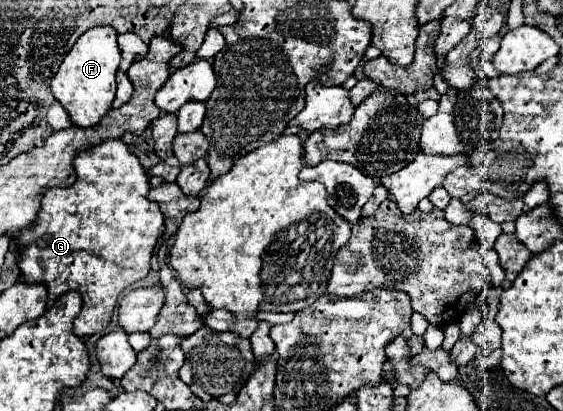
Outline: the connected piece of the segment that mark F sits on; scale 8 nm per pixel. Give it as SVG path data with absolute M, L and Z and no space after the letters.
M99 25L85 31L73 49L65 55L57 75L51 79L53 97L67 109L73 125L93 127L111 109L115 97L115 75L121 63L117 31L109 25Z

